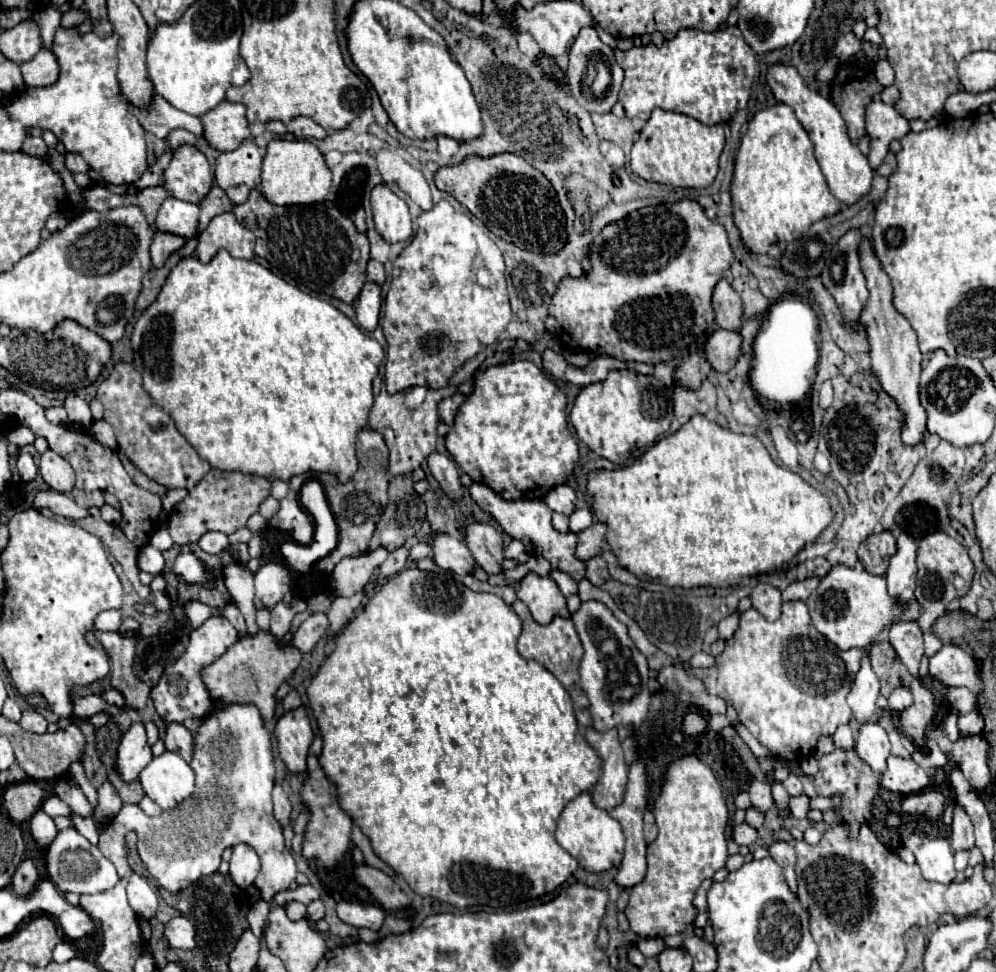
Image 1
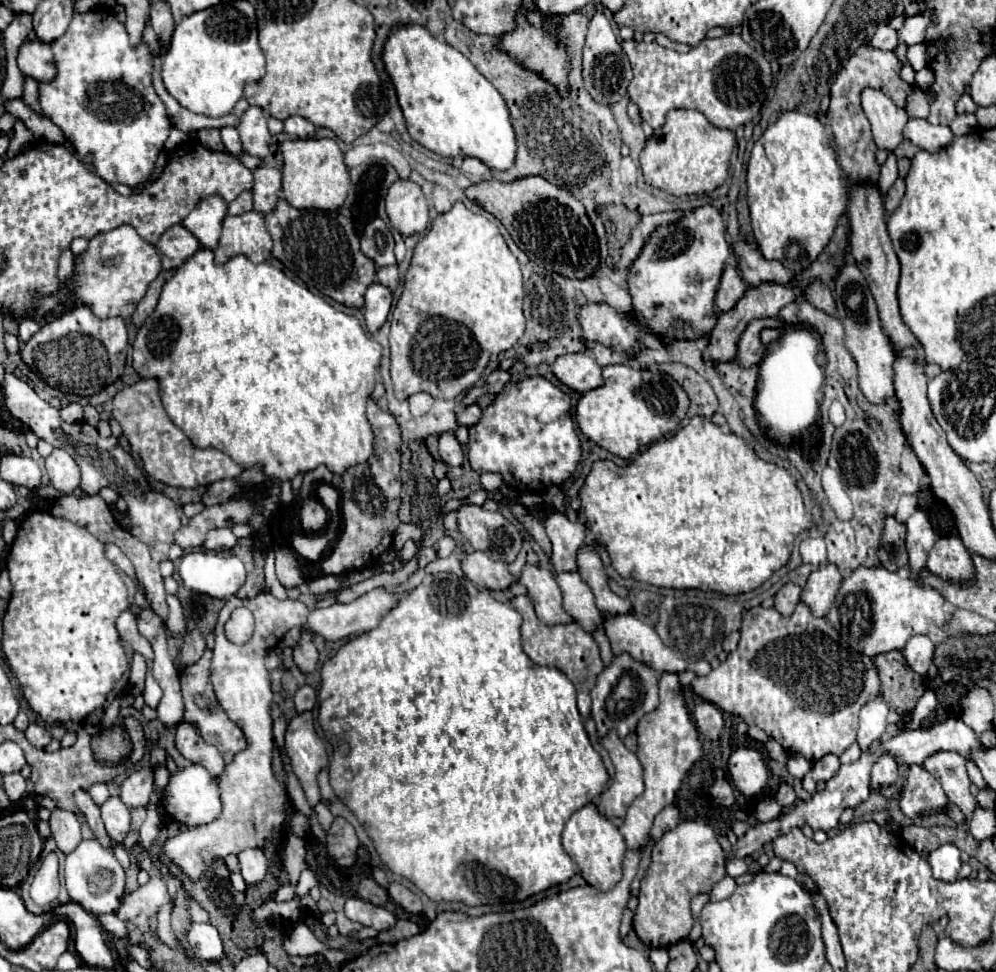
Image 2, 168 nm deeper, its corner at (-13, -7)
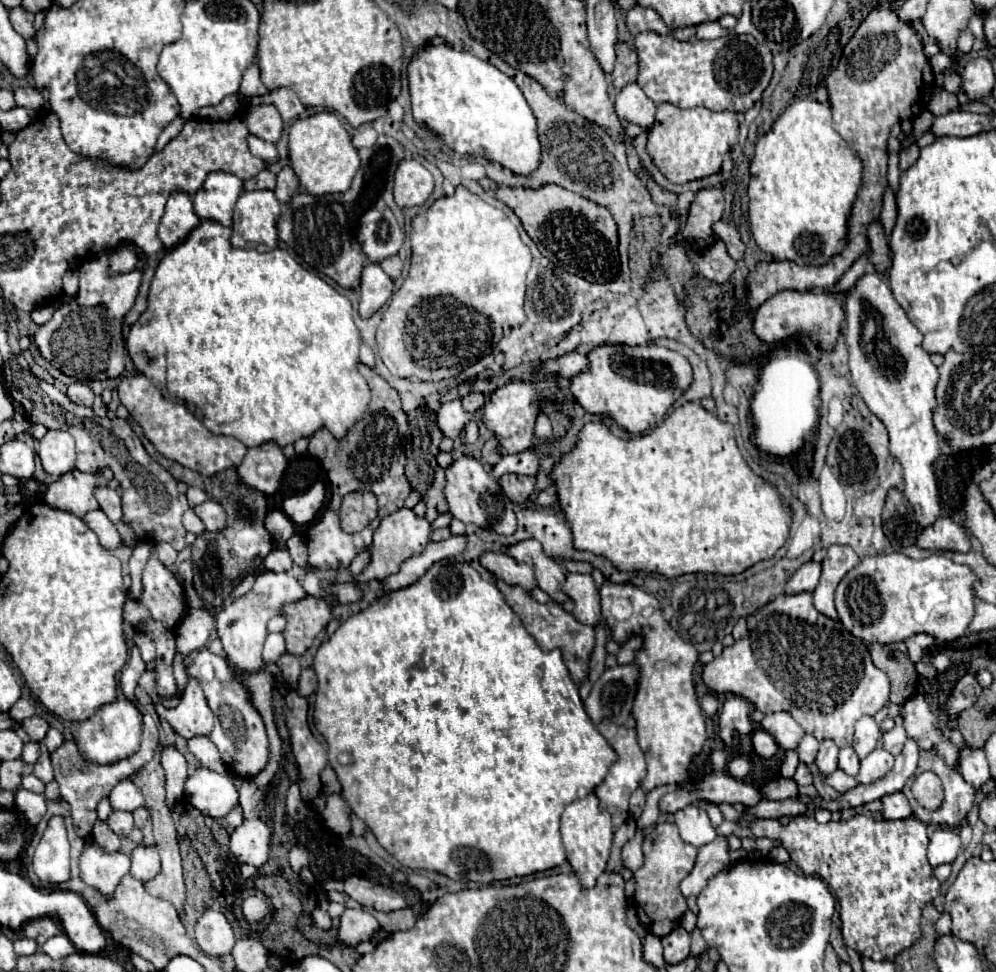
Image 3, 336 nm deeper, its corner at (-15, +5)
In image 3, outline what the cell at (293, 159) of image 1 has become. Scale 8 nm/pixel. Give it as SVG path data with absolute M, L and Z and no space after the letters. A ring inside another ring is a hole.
M318 112L314 116L296 120L288 132L288 150L290 166L300 182L300 188L314 196L346 192L360 166L358 150L352 146L346 128L332 112Z

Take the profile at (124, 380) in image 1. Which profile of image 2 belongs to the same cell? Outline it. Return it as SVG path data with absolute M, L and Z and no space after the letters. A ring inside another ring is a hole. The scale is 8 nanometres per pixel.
M140 380L132 386L122 388L114 396L112 416L120 422L126 438L132 444L132 452L140 454L148 476L168 486L178 486L178 488L208 486L216 480L234 478L242 472L242 468L228 454L216 448L196 448L188 440L188 436L178 426L172 424L172 420L162 408L156 380Z

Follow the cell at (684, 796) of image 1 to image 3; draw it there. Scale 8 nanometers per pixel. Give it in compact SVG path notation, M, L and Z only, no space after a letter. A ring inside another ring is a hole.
M664 822L664 828L654 828L652 834L654 836L648 836L646 832L644 842L642 842L644 866L634 874L634 880L636 880L634 904L636 904L636 912L644 928L654 936L664 938L674 928L678 928L682 916L688 912L686 900L680 894L678 886L692 872L696 856L698 856L698 848L692 844L686 844L680 838L674 822Z

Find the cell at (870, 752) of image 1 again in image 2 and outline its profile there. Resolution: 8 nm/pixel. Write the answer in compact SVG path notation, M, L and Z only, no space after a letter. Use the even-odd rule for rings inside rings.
M882 756L874 766L870 774L870 790L880 792L898 780L898 766L892 756Z

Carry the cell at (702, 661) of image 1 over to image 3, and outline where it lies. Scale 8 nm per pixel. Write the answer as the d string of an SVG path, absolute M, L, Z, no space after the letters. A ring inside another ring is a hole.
M630 636L622 646L620 646L620 652L618 652L618 664L630 664L634 662L636 658L636 652L640 652L642 648L642 636Z

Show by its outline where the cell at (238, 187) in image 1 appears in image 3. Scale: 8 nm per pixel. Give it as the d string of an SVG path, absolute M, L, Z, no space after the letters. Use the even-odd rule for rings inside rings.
M284 166L284 168L276 174L274 194L276 194L278 202L286 204L286 202L290 200L290 196L292 196L294 192L298 192L298 190L300 190L300 188L298 188L298 180L296 180L292 168L290 168L290 166Z

